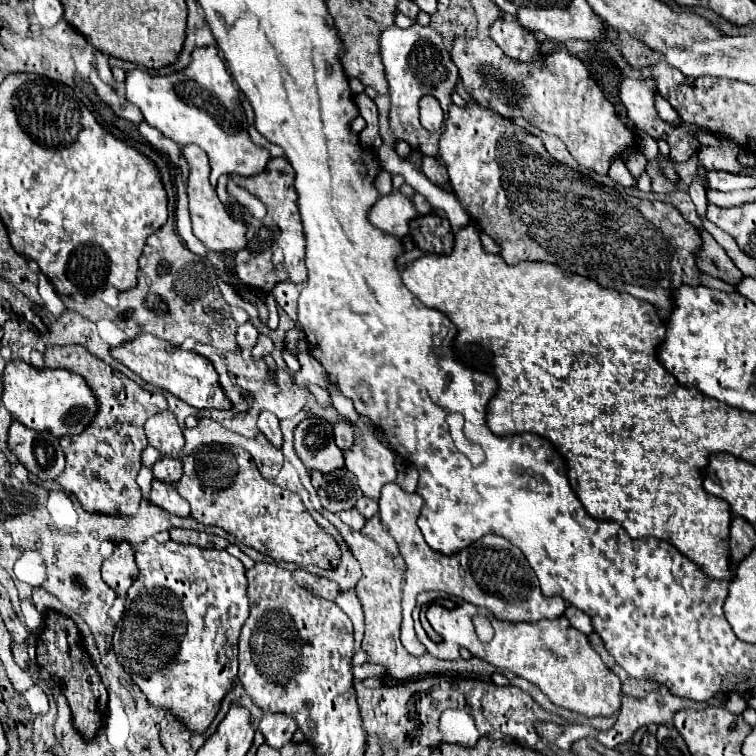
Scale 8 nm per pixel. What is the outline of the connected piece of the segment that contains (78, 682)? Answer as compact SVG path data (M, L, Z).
M49 612L45 618L45 628L41 636L37 638L37 664L39 668L47 670L53 678L53 682L59 686L59 690L65 694L75 730L89 742L97 736L97 732L103 726L103 720L107 716L107 700L109 694L105 686L101 684L101 678L93 664L89 662L89 656L79 646L79 630L75 628L73 620L69 620L63 614Z

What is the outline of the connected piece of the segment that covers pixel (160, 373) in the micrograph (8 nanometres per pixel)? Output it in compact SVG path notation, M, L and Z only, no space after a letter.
M141 334L133 342L125 342L117 348L111 348L111 356L115 360L119 360L121 364L125 364L141 380L155 384L161 390L171 392L173 396L181 398L189 406L217 408L217 410L227 410L231 406L227 396L223 394L223 388L219 384L219 378L217 378L213 364L195 352L183 352L163 340L157 340L155 336Z

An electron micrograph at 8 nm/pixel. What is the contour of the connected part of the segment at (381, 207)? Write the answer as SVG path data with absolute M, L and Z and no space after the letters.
M397 190L393 194L381 196L369 210L369 222L381 228L383 232L393 234L395 238L403 238L407 234L409 220L415 216L417 212L411 200Z

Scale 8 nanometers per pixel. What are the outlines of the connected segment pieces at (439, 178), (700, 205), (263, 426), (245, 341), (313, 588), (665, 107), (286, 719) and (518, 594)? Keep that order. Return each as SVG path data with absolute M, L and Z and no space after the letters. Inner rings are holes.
M423 156L423 174L433 182L433 184L443 184L447 182L447 172L445 172L445 164L439 162L439 158L429 158Z
M697 174L697 180L691 182L691 186L689 186L689 196L691 196L693 204L697 206L697 214L705 216L707 200L705 200L705 180L703 180L701 174Z
M263 410L263 412L259 414L257 426L259 426L259 430L265 434L265 438L267 438L273 446L281 448L283 438L281 438L281 430L279 430L279 418L277 418L275 414L271 414L271 412Z
M247 322L247 324L239 326L239 330L237 330L237 346L239 346L241 350L253 348L255 342L257 342L257 336L259 336L257 328L255 328L251 322Z
M303 568L293 570L293 580L295 580L301 588L305 588L305 590L309 590L311 594L321 596L321 598L325 598L325 600L335 600L337 594L339 594L339 586L337 586L335 582L331 582L331 580L327 580L327 578L319 578L319 576L303 570Z
M655 90L655 110L657 110L657 114L659 114L659 118L661 120L665 120L667 124L671 124L671 126L675 126L675 128L679 128L681 124L683 124L683 120L679 118L679 114L675 112L675 108L669 104L669 102L665 102L665 98Z
M265 714L263 720L259 722L259 730L265 736L265 744L269 744L271 748L283 748L285 744L291 742L297 724L291 716Z
M391 482L385 484L379 498L379 516L387 532L395 538L399 546L399 554L407 564L405 574L405 586L403 586L403 624L401 624L401 642L405 650L413 656L423 656L425 646L419 642L415 630L413 630L413 608L417 602L417 596L421 592L429 590L441 590L451 592L453 596L459 596L475 606L489 608L495 618L499 620L511 620L511 622L537 622L543 618L557 618L565 614L565 600L561 596L545 596L539 588L539 580L529 568L529 562L525 560L523 552L509 544L503 536L487 534L473 544L469 544L465 550L443 556L427 546L423 540L423 534L417 526L419 512L423 508L423 498L419 494L405 492L399 484Z

